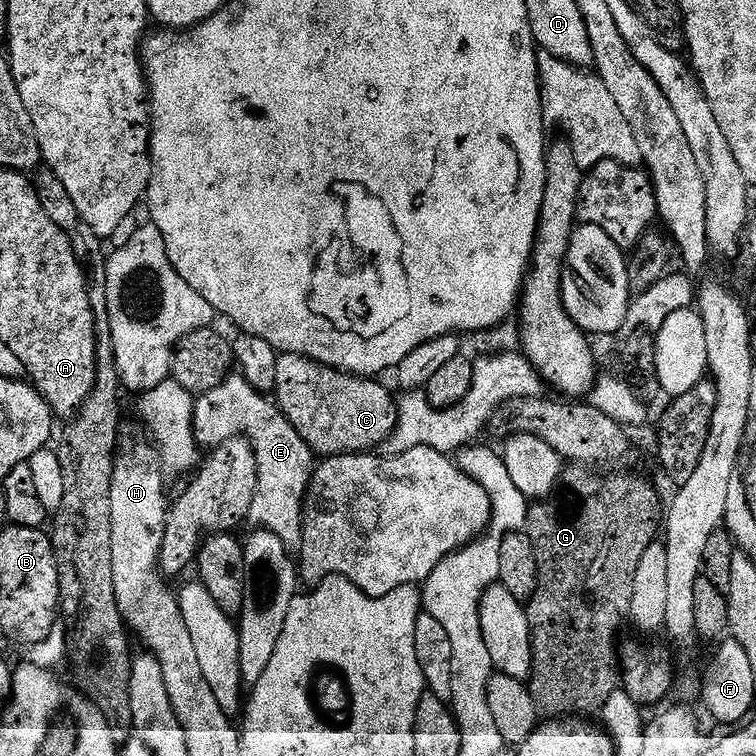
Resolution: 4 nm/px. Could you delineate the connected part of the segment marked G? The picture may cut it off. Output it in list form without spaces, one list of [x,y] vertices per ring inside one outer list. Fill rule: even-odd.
[[[583,466],[565,467],[562,473],[562,483],[551,498],[536,502],[528,509],[526,532],[532,537],[534,550],[537,552],[538,582],[537,590],[526,602],[528,621],[532,631],[532,675],[530,687],[536,703],[536,711],[544,718],[588,718],[591,712],[599,713],[612,694],[618,691],[622,684],[620,674],[620,653],[616,639],[629,623],[634,602],[634,581],[638,575],[638,566],[642,562],[642,554],[654,543],[657,543],[658,533],[662,528],[662,504],[656,488],[648,480],[640,476],[616,476],[620,474],[601,474],[599,471]]]

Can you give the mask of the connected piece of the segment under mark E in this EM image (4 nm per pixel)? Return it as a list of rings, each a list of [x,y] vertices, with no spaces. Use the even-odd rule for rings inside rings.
[[[230,374],[220,386],[196,400],[193,420],[196,443],[213,448],[232,437],[246,436],[255,449],[257,484],[249,523],[278,534],[289,551],[297,551],[303,536],[308,488],[316,469],[316,455],[273,399],[254,390],[246,376]]]

